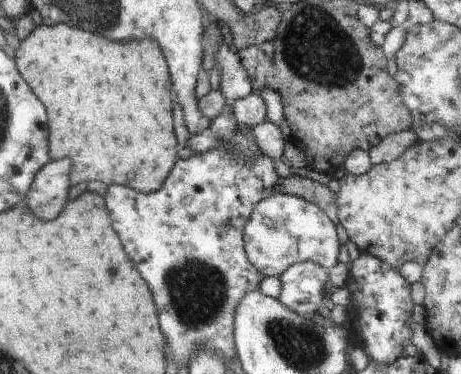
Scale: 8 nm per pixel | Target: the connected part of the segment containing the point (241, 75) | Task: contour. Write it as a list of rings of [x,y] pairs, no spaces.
[[[224,43],[215,48],[220,60],[220,92],[226,100],[238,100],[253,92],[251,80],[245,68],[238,62],[237,50]]]

